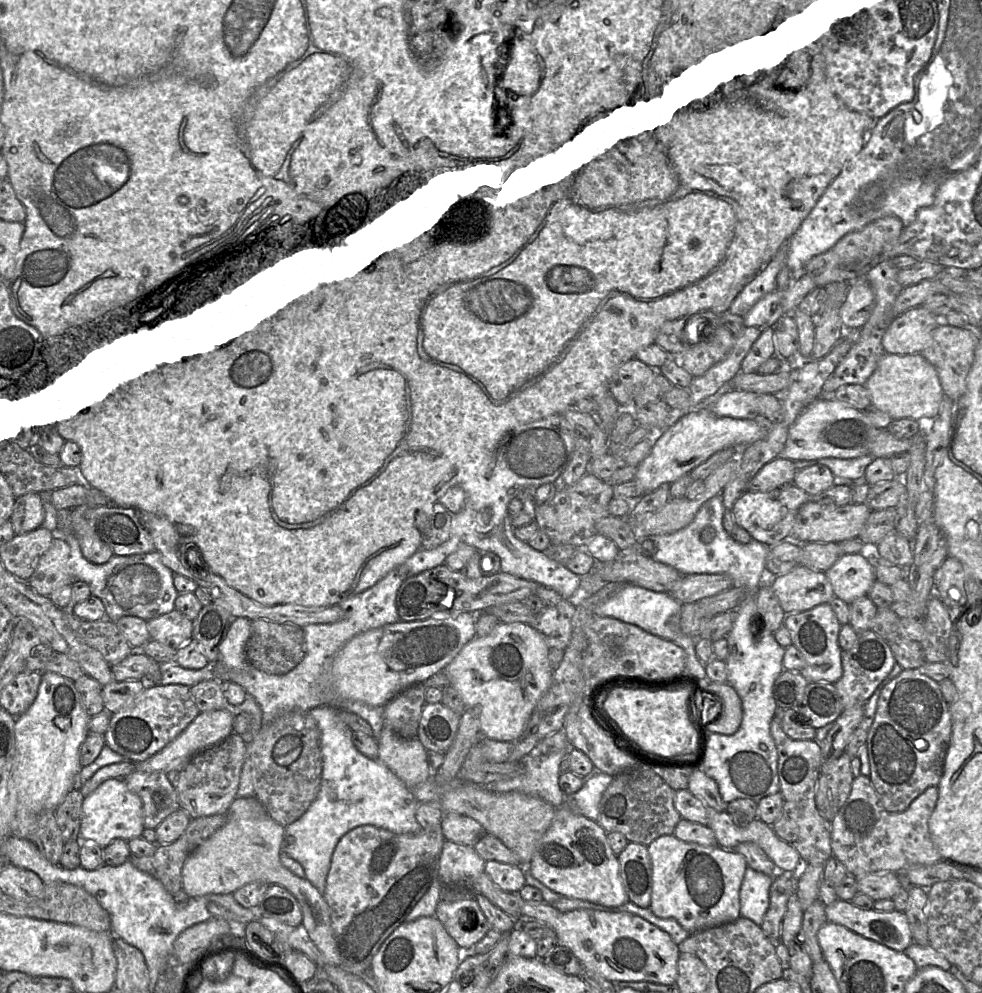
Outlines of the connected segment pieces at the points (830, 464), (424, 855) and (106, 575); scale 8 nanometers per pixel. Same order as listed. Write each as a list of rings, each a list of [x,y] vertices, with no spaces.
[[[865,455],[857,458],[841,459],[826,457],[809,461],[793,461],[797,470],[821,464],[828,467],[834,476],[849,479],[853,482],[865,480],[864,473],[868,465],[874,461],[871,455]]]
[[[362,825],[340,839],[332,855],[323,897],[330,909],[341,969],[357,976],[369,973],[372,959],[382,943],[405,921],[433,882],[438,881],[439,859],[445,841],[441,825],[419,834],[396,834],[373,825]]]
[[[69,512],[58,514],[59,533],[55,537],[63,538],[70,547],[70,556],[68,566],[74,579],[86,582],[91,590],[92,595],[101,599],[106,618],[112,622],[118,621],[123,616],[136,616],[145,621],[167,614],[175,609],[175,599],[178,592],[173,584],[174,573],[170,568],[163,564],[161,555],[156,550],[145,554],[134,555],[115,555],[103,564],[95,564],[88,561],[82,554],[79,542],[75,534],[69,527]]]

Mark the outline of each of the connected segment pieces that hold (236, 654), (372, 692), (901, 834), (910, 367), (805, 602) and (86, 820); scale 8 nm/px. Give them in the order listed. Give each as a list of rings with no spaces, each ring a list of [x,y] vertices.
[[[233,618],[228,632],[219,646],[219,662],[229,669],[238,669],[250,664],[246,657],[246,644],[250,637],[251,620]]]
[[[468,612],[367,630],[351,638],[336,654],[330,682],[340,698],[384,706],[404,689],[443,671],[475,636],[475,614]]]
[[[862,774],[854,777],[848,799],[831,821],[832,855],[840,860],[848,874],[855,878],[878,871],[902,873],[911,867],[938,863],[942,857],[930,837],[928,828],[928,820],[934,811],[938,795],[938,787],[930,786],[916,797],[906,810],[892,813],[884,808],[870,777]]]
[[[884,353],[864,385],[870,393],[871,406],[887,413],[893,420],[908,418],[929,422],[938,414],[944,396],[936,369],[920,353]]]
[[[803,565],[796,566],[787,574],[775,576],[771,586],[786,614],[829,603],[835,596],[824,572]]]
[[[108,779],[84,798],[79,831],[80,841],[92,841],[104,848],[114,839],[129,841],[139,838],[143,830],[141,799],[127,788],[124,780]]]

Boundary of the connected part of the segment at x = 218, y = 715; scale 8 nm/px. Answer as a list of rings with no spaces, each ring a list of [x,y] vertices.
[[[231,708],[200,712],[197,717],[171,742],[150,758],[135,763],[136,771],[169,773],[182,769],[197,753],[218,744],[233,733],[234,714]]]

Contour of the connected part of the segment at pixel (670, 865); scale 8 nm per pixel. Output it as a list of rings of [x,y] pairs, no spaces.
[[[663,835],[648,846],[652,866],[652,893],[649,908],[658,917],[674,918],[690,933],[737,920],[740,889],[747,861],[734,849],[702,846]]]

